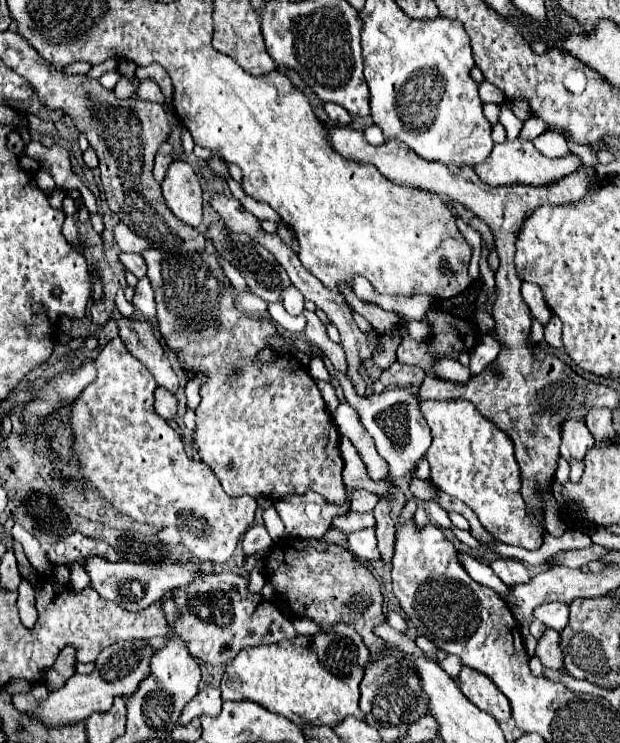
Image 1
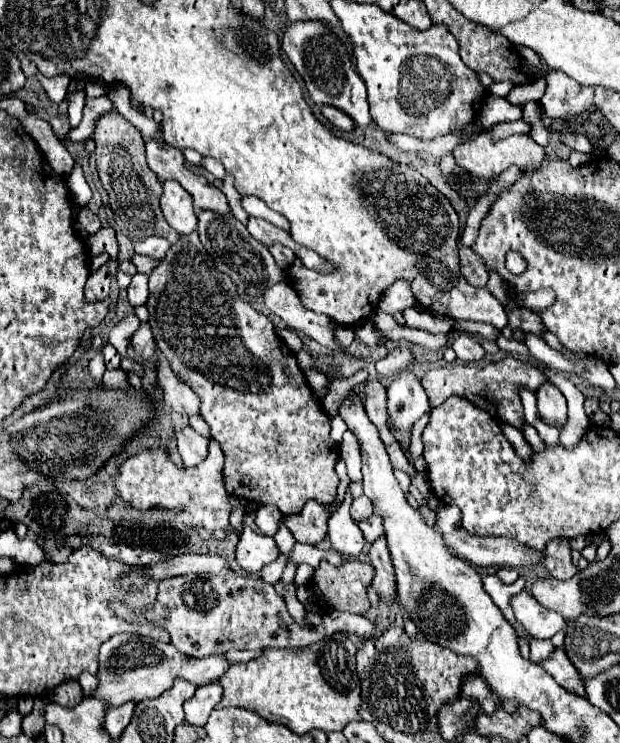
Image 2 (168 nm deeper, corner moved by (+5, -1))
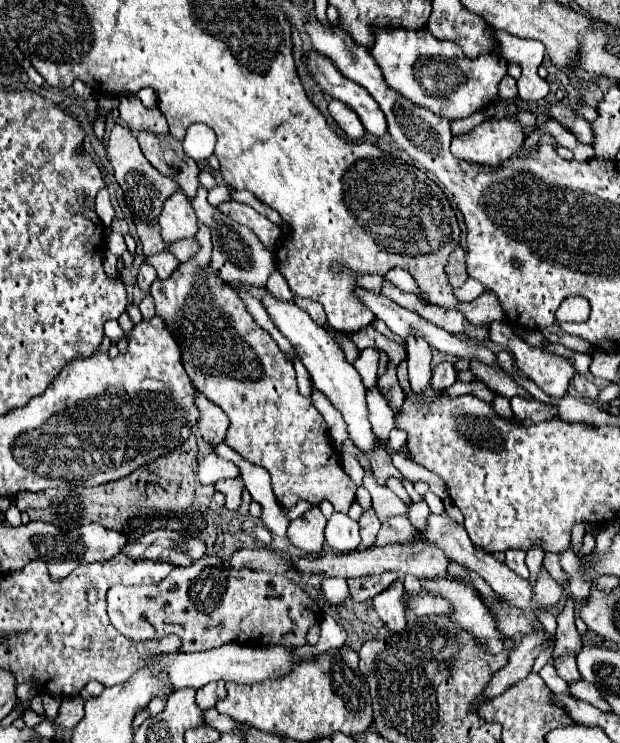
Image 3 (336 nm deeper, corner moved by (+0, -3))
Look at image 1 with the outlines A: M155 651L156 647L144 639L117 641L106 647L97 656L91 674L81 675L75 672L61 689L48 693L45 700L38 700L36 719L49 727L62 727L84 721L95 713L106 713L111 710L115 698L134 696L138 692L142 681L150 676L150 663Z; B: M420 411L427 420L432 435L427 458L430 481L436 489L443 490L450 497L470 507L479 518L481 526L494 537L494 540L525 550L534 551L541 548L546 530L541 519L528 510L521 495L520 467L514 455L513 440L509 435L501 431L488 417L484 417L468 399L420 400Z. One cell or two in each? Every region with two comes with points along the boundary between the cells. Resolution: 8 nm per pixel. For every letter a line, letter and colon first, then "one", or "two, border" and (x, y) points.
A: one
B: one

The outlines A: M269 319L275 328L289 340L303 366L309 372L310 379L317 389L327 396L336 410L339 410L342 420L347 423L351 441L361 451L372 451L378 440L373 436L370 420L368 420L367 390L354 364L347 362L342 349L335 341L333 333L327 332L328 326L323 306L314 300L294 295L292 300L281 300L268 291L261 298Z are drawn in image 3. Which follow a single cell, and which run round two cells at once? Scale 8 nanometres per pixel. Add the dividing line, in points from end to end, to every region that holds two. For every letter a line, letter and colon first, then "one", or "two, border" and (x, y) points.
A: two, border (293, 301), (315, 322), (325, 328)

